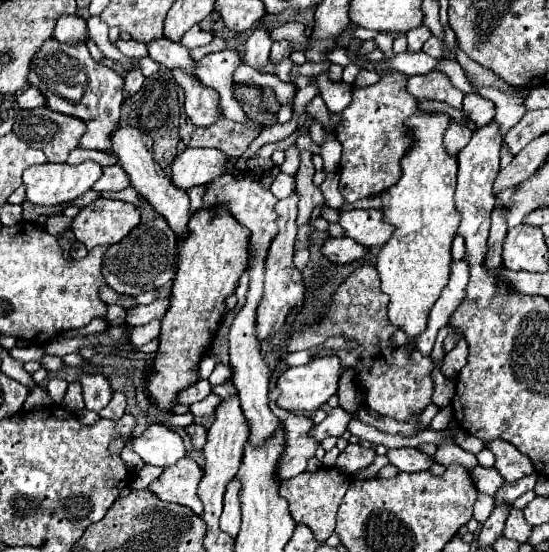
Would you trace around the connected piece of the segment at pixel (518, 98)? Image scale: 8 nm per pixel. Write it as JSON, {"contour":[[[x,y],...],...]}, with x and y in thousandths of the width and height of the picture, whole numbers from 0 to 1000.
{"contour":[[[845,127],[845,138],[852,141],[852,149],[867,163],[867,170],[874,170],[874,174],[882,174],[882,178],[900,185],[900,192],[903,192],[900,217],[911,225],[914,243],[922,243],[954,210],[954,203],[958,203],[954,181],[962,178],[965,163],[954,163],[954,167],[914,167],[914,163],[907,163],[900,156],[871,156],[863,149],[863,141],[860,141],[860,134],[852,134],[849,127]]]}

